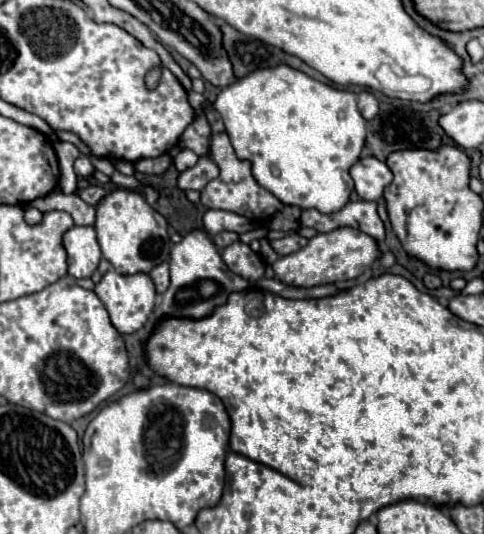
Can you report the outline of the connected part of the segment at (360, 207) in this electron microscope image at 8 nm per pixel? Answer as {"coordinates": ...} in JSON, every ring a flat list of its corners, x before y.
{"coordinates":[[349,201,341,211,329,215,319,213,317,209,305,209,301,215,301,225,313,227,317,233,329,233,339,227,353,227,371,235,375,241,383,241,385,237,383,221,377,215,375,201]]}

